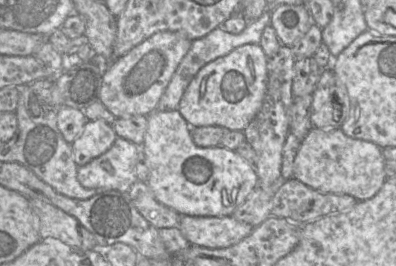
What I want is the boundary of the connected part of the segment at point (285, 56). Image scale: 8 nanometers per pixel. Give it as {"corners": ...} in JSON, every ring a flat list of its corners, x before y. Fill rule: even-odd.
{"corners":[[284,45,280,47,275,55,268,58,265,98,258,113,243,130,246,141,257,155,255,171,258,176,258,186,273,194,273,196,284,182,281,176,282,149,289,133,290,108,294,102,292,82,295,62,291,48]]}

